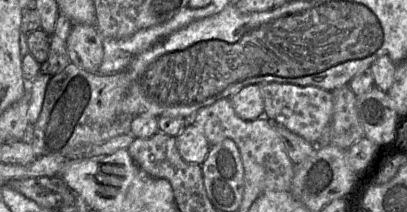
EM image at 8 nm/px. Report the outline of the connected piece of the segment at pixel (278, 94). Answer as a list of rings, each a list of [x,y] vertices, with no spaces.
[[[270,82],[258,85],[264,100],[265,117],[313,144],[320,143],[320,138],[330,124],[333,114],[333,98],[330,91],[315,86],[299,86],[291,83]]]

